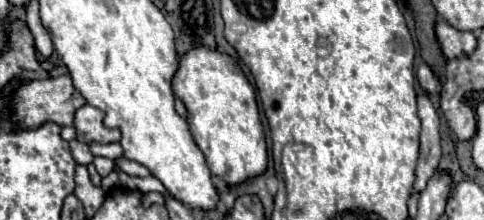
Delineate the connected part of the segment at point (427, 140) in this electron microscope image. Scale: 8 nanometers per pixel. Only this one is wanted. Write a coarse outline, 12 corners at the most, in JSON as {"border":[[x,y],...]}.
{"border":[[426,93],[414,191],[422,191],[440,165],[440,119]]}

